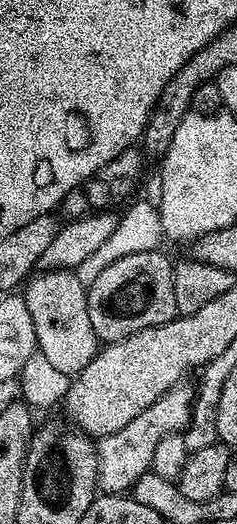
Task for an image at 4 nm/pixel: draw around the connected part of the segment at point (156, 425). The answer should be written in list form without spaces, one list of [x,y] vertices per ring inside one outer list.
[[[180,384],[173,387],[165,396],[161,396],[137,420],[129,420],[121,432],[113,432],[109,436],[98,439],[97,453],[99,455],[99,485],[104,494],[122,494],[130,491],[136,480],[152,469],[151,461],[154,449],[167,434],[178,434],[186,430],[191,422],[191,403],[193,401],[192,387]]]

